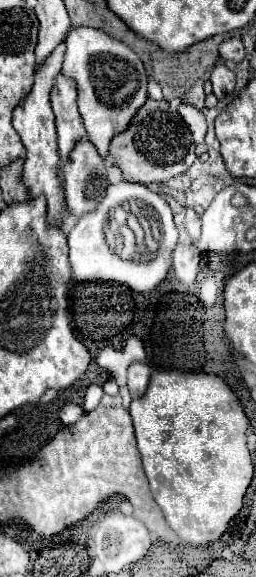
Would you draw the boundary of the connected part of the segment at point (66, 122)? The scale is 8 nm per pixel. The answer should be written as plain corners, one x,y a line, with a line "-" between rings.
62,72
58,74
52,92
50,92
50,102
52,110
56,116
56,128
58,128
58,146
60,146
60,166
68,160
70,150
74,148
76,140
86,136
84,124
78,114
78,104
76,104
76,84
68,80

